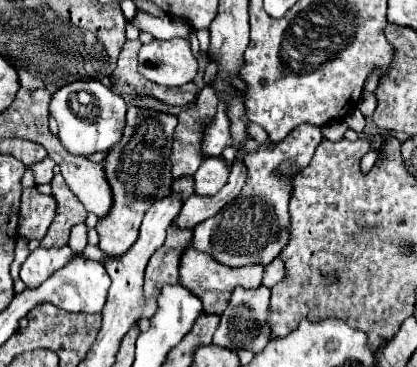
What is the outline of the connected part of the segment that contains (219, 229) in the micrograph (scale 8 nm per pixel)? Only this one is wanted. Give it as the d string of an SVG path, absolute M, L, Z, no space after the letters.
M304 123L294 129L294 133L288 133L288 137L278 143L274 149L262 149L246 155L246 165L250 169L250 181L246 183L246 189L226 205L220 213L204 221L202 225L194 227L194 239L192 245L198 251L210 253L218 263L228 267L246 267L246 265L268 265L272 263L280 249L288 241L286 225L288 225L288 199L290 199L290 183L276 179L274 173L278 165L286 159L294 159L298 165L308 165L312 159L316 145L322 141L322 127Z

